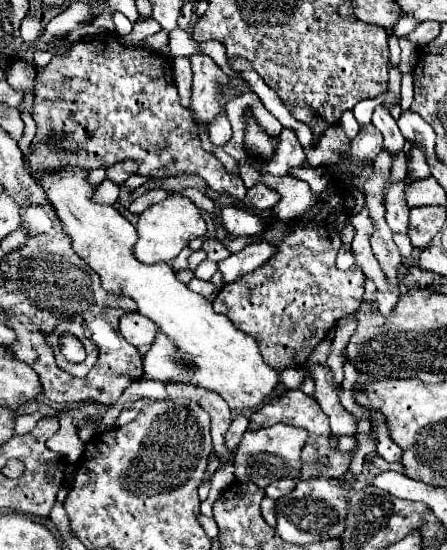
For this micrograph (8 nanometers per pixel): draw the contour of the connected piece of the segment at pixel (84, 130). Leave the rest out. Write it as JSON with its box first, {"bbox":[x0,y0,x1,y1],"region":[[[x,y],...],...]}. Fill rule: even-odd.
{"bbox":[27,33,247,201],"region":[[[117,33],[83,37],[75,41],[65,55],[53,57],[51,63],[45,67],[37,67],[35,103],[31,114],[37,123],[37,135],[35,145],[31,145],[27,155],[29,169],[59,169],[71,165],[85,171],[93,171],[101,167],[111,167],[125,159],[133,159],[137,163],[147,163],[147,171],[137,171],[137,175],[143,177],[177,177],[183,173],[197,173],[209,183],[213,191],[227,191],[237,201],[241,201],[247,193],[247,187],[243,185],[241,177],[231,175],[217,157],[213,157],[201,147],[199,137],[195,133],[193,117],[179,103],[171,59],[145,47],[127,47],[121,43]],[[57,135],[73,139],[77,143],[77,149],[61,151],[53,145],[47,145],[47,139]]]}

